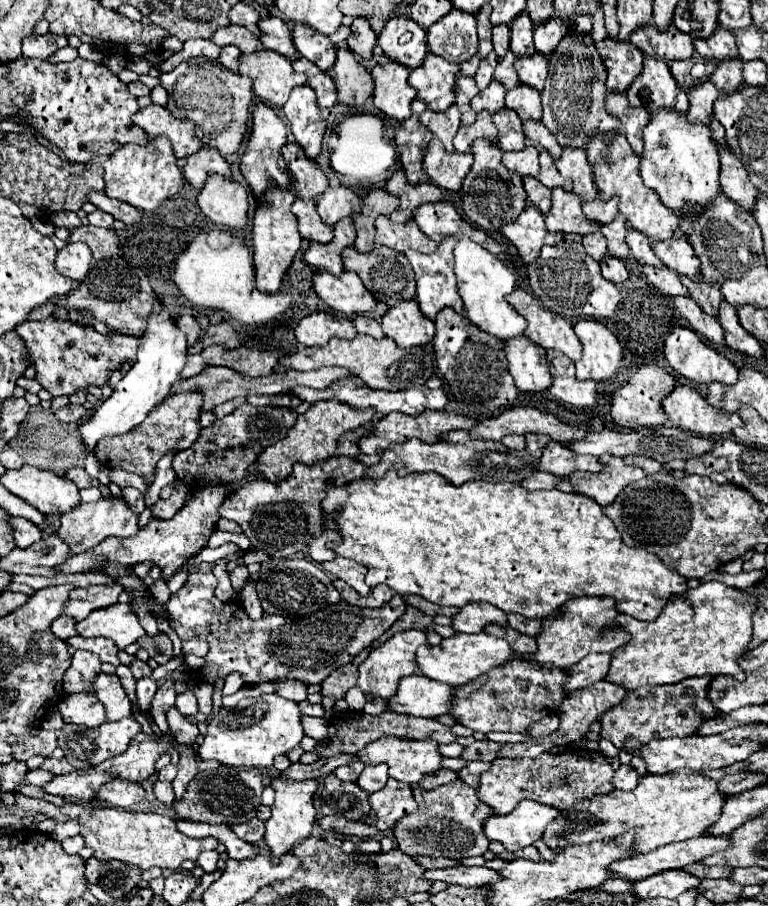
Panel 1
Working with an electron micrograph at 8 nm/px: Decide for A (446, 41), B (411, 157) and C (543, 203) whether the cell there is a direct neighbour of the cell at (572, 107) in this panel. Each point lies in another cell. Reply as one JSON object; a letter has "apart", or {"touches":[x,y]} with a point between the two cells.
{"A":"apart","B":"apart","C":"apart"}

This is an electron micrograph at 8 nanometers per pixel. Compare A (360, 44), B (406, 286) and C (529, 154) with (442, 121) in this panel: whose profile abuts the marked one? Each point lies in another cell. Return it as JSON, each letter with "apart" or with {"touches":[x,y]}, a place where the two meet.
{"A":"apart","B":"apart","C":"apart"}

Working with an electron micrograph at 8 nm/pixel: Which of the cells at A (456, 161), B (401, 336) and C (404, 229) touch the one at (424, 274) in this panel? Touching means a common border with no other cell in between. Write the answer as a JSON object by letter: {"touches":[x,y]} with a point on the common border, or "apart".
{"A":"apart","B":{"touches":[421,311]},"C":{"touches":[422,252]}}

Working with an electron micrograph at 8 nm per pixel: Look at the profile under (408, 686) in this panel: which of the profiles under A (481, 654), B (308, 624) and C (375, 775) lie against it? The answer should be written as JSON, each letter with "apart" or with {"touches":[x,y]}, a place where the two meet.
{"A":{"touches":[436,680]},"B":"apart","C":"apart"}

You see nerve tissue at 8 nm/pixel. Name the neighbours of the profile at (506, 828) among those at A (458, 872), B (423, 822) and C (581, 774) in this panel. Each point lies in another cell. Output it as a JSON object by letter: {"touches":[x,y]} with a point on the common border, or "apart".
{"A":"apart","B":{"touches":[483,829]},"C":{"touches":[531,800]}}

